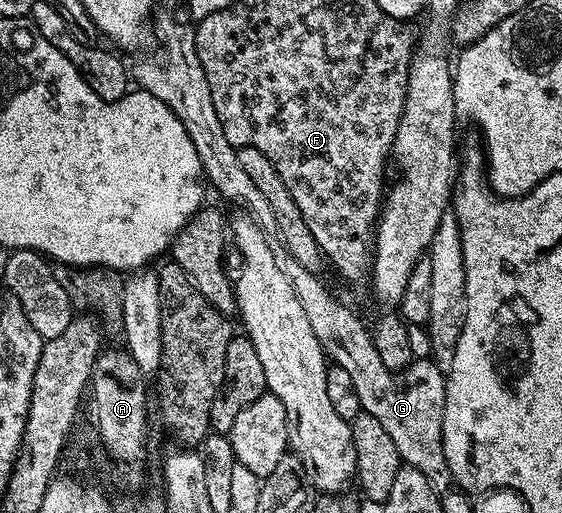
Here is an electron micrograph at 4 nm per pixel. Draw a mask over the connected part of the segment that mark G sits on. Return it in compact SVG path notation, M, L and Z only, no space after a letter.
M165 17L158 25L156 22L155 41L158 41L161 46L154 53L146 52L141 55L146 55L146 57L139 58L134 65L131 65L131 77L136 88L155 95L155 99L163 102L183 123L187 135L191 135L191 143L195 143L195 151L199 155L204 180L211 186L212 192L214 189L223 200L238 205L241 208L238 210L244 211L257 224L259 231L265 236L267 247L271 249L271 255L275 257L275 267L279 267L279 271L283 271L283 275L287 275L287 283L291 283L291 287L295 287L295 295L299 295L299 303L303 303L307 323L311 323L311 331L315 331L315 339L319 339L326 358L332 364L343 367L343 371L351 374L362 410L375 415L375 419L379 419L379 423L383 423L383 428L387 430L387 435L391 435L391 439L395 443L395 451L399 451L404 464L415 467L415 471L423 471L423 475L427 475L433 489L444 491L448 485L451 485L447 459L443 455L443 411L447 399L446 373L441 371L432 359L415 359L406 369L400 370L398 373L383 367L383 359L379 359L379 351L375 351L373 346L373 334L370 326L364 325L347 306L335 301L332 295L325 290L324 283L320 281L322 278L316 273L307 271L307 267L303 267L303 263L299 263L299 259L295 259L291 255L291 251L287 251L287 247L279 235L279 222L275 220L275 215L271 212L267 199L263 199L259 187L255 187L255 183L251 183L247 171L243 171L243 167L239 167L237 150L231 143L227 143L227 135L223 135L223 123L219 123L219 115L215 115L215 103L211 103L211 87L207 87L207 75L203 75L203 63L199 63L197 35L194 26L192 24L180 25L179 22Z

